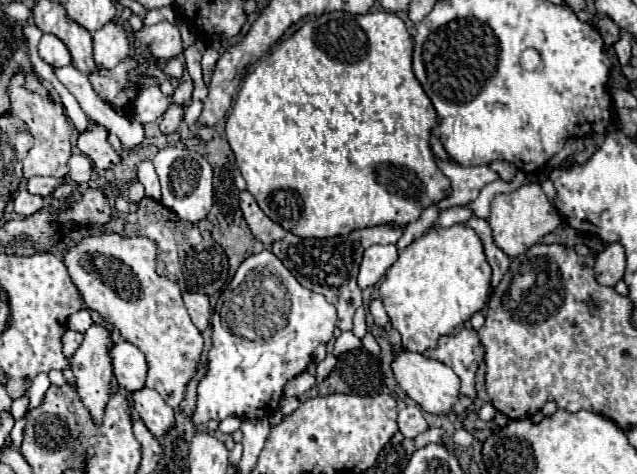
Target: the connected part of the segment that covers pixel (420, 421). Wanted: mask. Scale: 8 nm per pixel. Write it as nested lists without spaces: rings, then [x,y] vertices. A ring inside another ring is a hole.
[[[407,405],[407,407],[403,407],[399,411],[397,423],[399,423],[399,431],[407,439],[415,439],[419,433],[427,431],[427,427],[429,427],[419,405]]]

